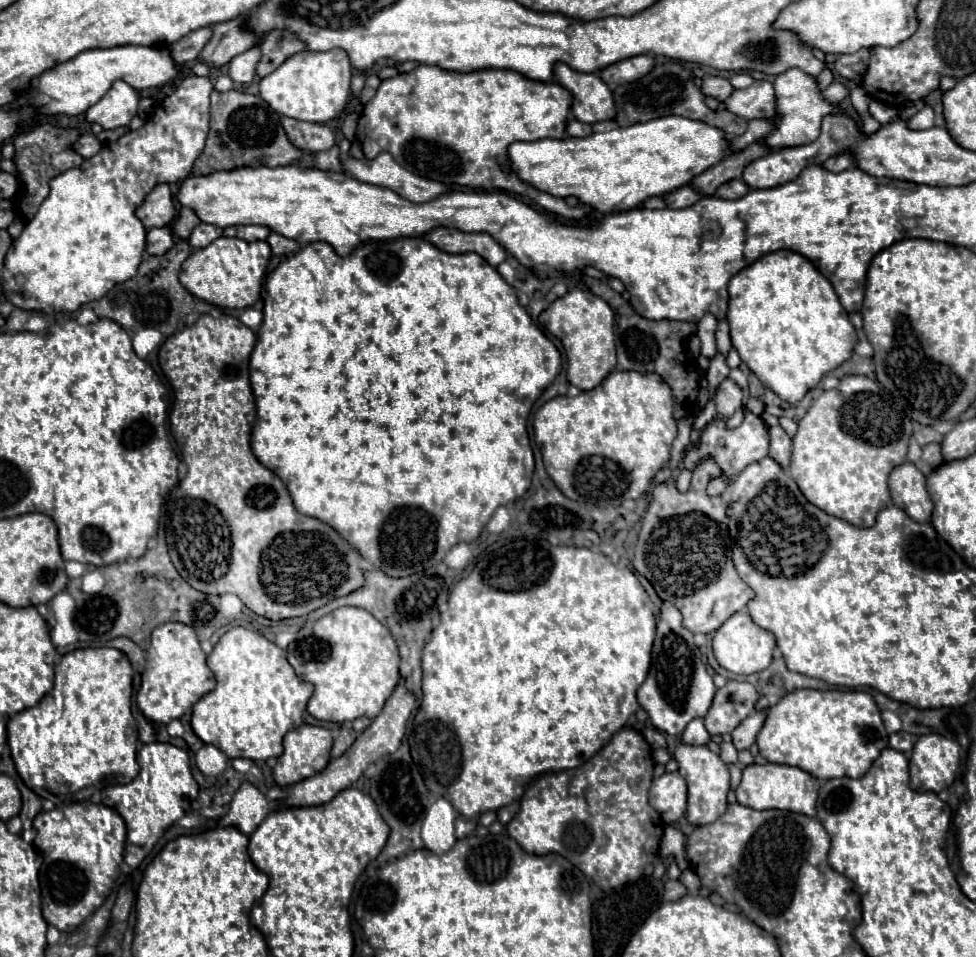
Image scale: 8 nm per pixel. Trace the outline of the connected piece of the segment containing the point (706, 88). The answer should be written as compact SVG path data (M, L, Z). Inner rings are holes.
M705 76L701 90L703 90L705 96L713 96L713 98L717 98L719 102L723 102L723 100L727 100L727 98L733 94L735 88L733 88L731 82L725 80L725 78L719 78L719 76Z

